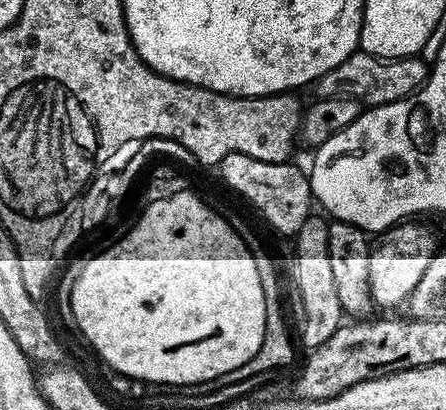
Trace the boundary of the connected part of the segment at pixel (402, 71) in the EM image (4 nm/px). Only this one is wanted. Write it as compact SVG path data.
M359 48L352 56L348 56L348 60L344 60L344 64L336 64L336 68L332 68L332 72L324 72L324 76L320 76L318 81L313 83L312 90L315 90L315 95L318 98L351 98L361 102L366 108L392 104L396 100L414 94L420 87L426 85L428 66L427 63L422 63L422 60L418 56L413 58L377 58Z

